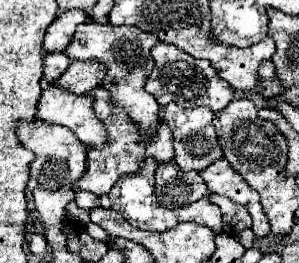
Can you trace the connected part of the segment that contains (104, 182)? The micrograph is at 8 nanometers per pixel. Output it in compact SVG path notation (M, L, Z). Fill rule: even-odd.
M94 88L88 92L90 96L94 96L94 110L100 116L100 120L106 124L108 128L108 142L104 144L102 150L88 150L88 162L86 162L86 172L84 176L76 182L76 190L88 190L94 192L96 196L108 194L110 188L114 186L114 182L126 174L136 174L140 170L140 164L146 158L154 158L156 162L168 162L174 158L174 148L172 148L172 130L168 128L168 124L160 122L156 128L156 134L144 134L140 126L136 126L130 116L116 108L112 104L112 96L108 96L108 90L104 88Z

